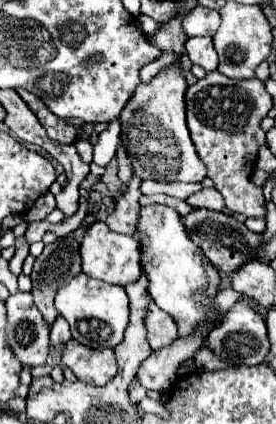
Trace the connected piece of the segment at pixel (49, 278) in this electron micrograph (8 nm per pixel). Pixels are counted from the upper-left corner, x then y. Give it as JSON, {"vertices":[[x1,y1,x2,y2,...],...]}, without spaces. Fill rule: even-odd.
{"vertices":[[72,236,58,238,52,244,46,244,44,252,36,258,32,270,32,296,42,312,44,320,52,324,58,316,54,308,54,296,60,286,68,284,70,278,80,274,80,252,78,242]]}

